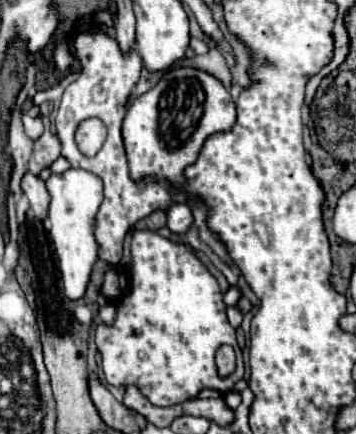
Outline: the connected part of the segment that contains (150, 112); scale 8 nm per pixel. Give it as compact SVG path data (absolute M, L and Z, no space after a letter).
M186 67L166 71L154 89L140 95L128 107L124 117L122 137L132 181L142 183L144 177L156 179L186 193L188 179L184 169L198 159L210 135L232 131L234 123L236 105L218 79L204 71Z

